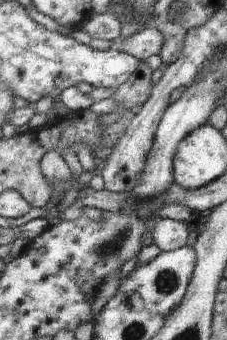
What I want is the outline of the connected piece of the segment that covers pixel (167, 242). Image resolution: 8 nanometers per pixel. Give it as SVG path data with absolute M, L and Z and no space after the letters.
M158 218L152 229L153 241L163 252L188 245L188 233L186 223L169 218Z

